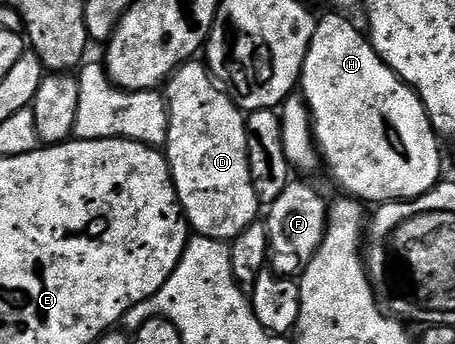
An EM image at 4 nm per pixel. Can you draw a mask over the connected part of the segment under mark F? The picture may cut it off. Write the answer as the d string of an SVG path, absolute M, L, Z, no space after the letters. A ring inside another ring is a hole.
M291 180L280 198L273 201L267 208L267 217L264 217L267 237L267 252L273 258L271 268L279 276L295 276L312 258L319 249L323 235L326 233L326 219L328 215L328 203L310 185ZM282 257L284 259L276 259Z

